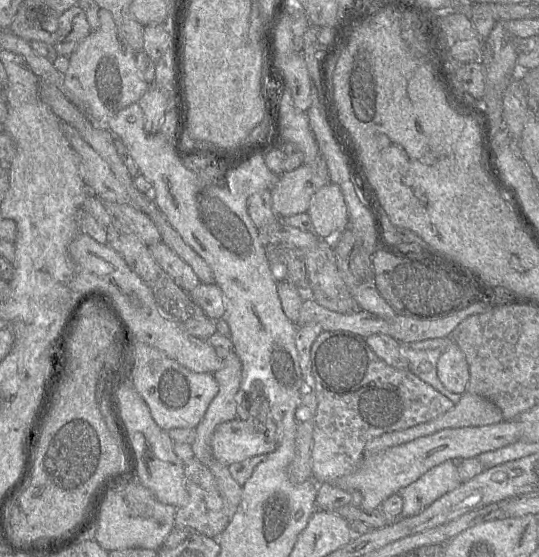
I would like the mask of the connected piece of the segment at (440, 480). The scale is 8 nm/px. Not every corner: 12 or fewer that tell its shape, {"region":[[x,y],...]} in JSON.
{"region":[[451,460],[398,493],[401,518],[419,514],[461,483]]}

